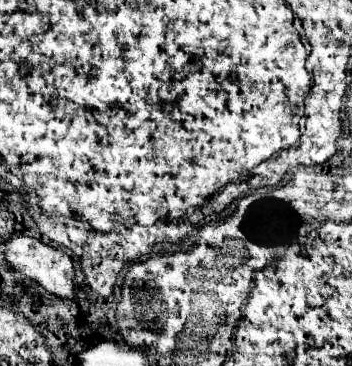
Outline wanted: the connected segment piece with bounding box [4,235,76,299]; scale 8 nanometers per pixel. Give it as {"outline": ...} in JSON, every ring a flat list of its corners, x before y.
{"outline":[[12,237,10,241,6,241,6,261,8,265,12,265,12,269,24,273,26,277,34,279,38,285,42,285,48,293,56,295,56,297,62,297,62,299,72,299,76,289,72,285,72,279,74,279,74,267,72,267,72,259,62,253,60,249,54,249,46,243,42,243,40,239,34,239,34,237]]}

